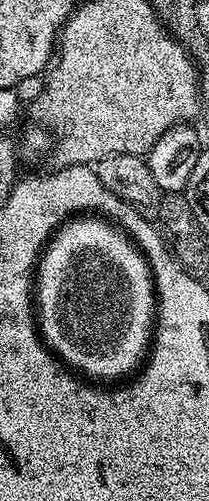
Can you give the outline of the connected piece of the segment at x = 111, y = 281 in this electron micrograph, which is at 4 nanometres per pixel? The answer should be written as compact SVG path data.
M79 216L58 227L37 267L37 329L44 343L72 371L91 380L126 379L132 373L130 370L135 365L138 367L148 353L156 318L157 299L151 267L143 251L122 229L95 216Z

